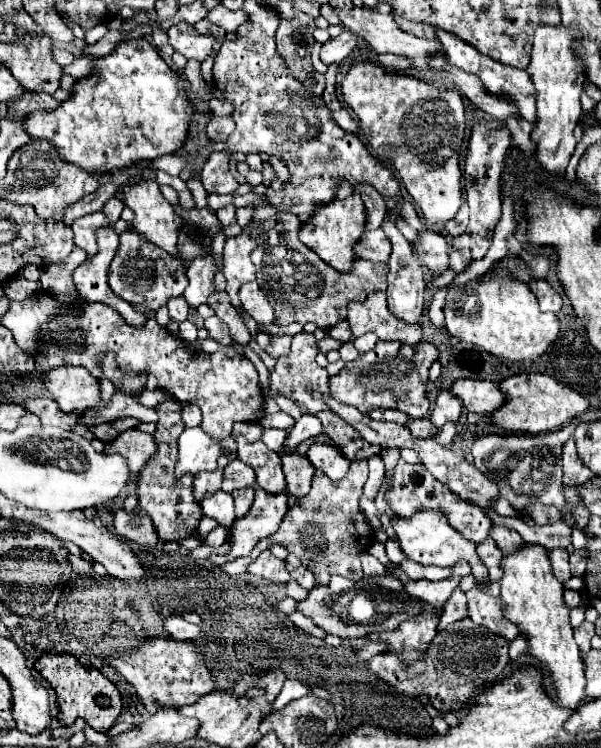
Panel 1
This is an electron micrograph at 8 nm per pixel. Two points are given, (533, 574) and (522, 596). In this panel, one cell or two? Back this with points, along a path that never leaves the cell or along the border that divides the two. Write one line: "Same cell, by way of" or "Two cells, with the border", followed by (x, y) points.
Same cell, by way of (524, 585)

